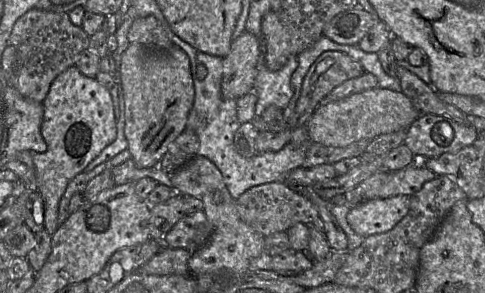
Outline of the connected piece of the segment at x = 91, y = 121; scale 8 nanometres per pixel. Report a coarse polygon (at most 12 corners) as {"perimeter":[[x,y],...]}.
{"perimeter":[[74,65],[42,102],[31,152],[45,230],[68,183],[117,136],[109,90]]}

